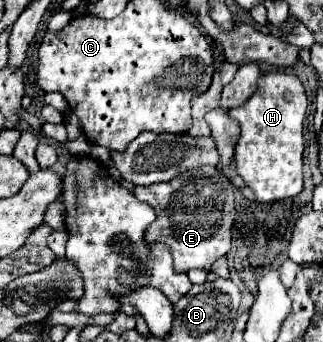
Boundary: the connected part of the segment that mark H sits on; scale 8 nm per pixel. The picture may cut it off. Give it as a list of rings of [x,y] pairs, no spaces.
[[[265,73],[259,79],[257,91],[247,99],[245,105],[229,109],[229,117],[237,119],[241,125],[241,135],[235,145],[235,169],[239,177],[245,181],[247,187],[255,193],[255,201],[259,203],[271,203],[295,197],[303,191],[303,119],[307,109],[307,95],[305,89],[295,75],[285,73]]]

